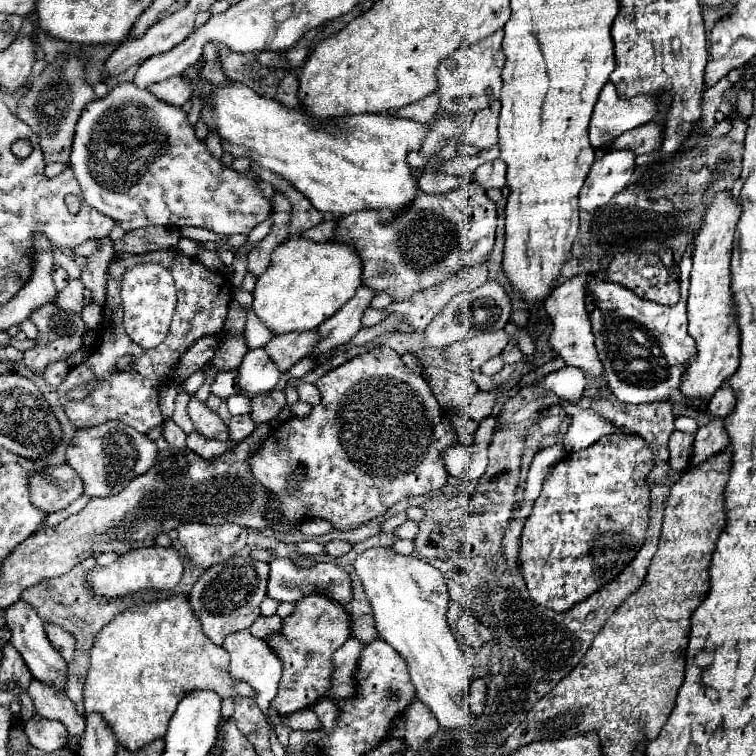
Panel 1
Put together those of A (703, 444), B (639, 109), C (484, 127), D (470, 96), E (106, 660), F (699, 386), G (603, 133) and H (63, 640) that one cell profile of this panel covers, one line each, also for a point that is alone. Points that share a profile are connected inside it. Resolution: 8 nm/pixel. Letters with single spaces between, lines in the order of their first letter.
A
B G
C
D
E
F
H

